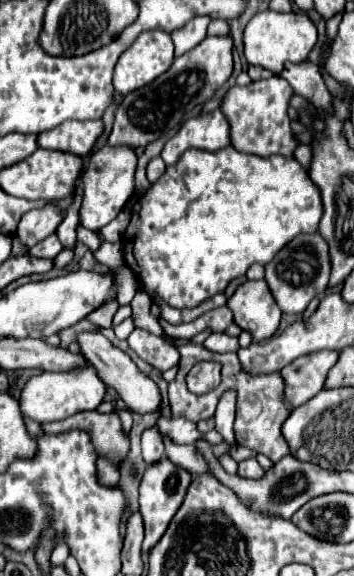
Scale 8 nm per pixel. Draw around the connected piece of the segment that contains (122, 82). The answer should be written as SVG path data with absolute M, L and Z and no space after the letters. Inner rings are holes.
M149 30L141 34L119 58L115 66L113 86L121 94L129 94L157 76L161 76L173 64L173 42L167 32Z

